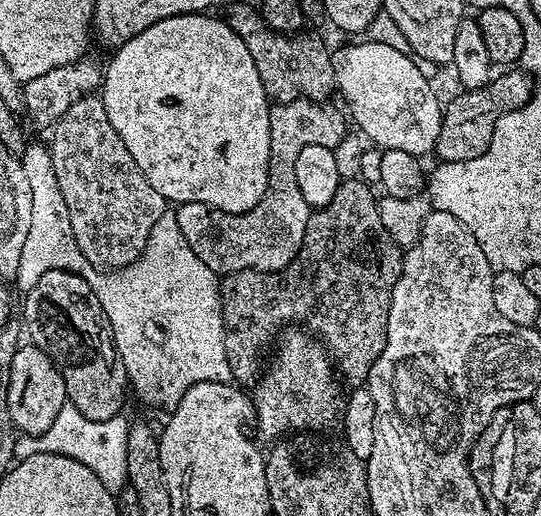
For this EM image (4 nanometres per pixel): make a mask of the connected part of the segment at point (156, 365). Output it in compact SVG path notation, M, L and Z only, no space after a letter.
M27 143L26 149L22 151L21 157L22 169L28 178L28 186L32 190L32 226L28 226L28 238L24 238L24 250L20 253L20 266L16 283L22 287L22 290L29 290L32 286L36 286L36 282L40 282L40 278L44 278L44 274L48 274L48 270L64 270L65 272L76 272L88 281L94 287L94 293L100 298L100 306L104 310L104 314L110 323L110 333L114 336L114 347L120 353L120 362L126 367L126 375L129 383L132 385L132 392L139 396L146 404L151 404L154 408L166 408L172 410L180 402L180 398L184 398L184 394L192 387L196 386L196 382L227 382L231 379L230 367L228 366L228 354L224 350L224 338L226 337L226 327L224 326L224 318L222 317L222 303L220 302L220 283L219 277L212 270L208 270L208 266L204 266L204 262L200 262L200 258L196 258L196 254L192 254L192 250L188 247L188 241L184 238L184 233L180 230L180 225L176 223L173 211L167 212L160 218L160 222L156 222L156 226L152 226L152 234L148 238L148 242L144 246L142 256L136 262L132 262L126 268L117 270L99 270L93 264L87 262L84 254L80 250L80 246L76 246L76 238L72 234L72 222L68 218L68 206L64 206L64 194L60 194L60 182L56 182L56 174L54 169L50 167L50 154L45 143L34 144Z

